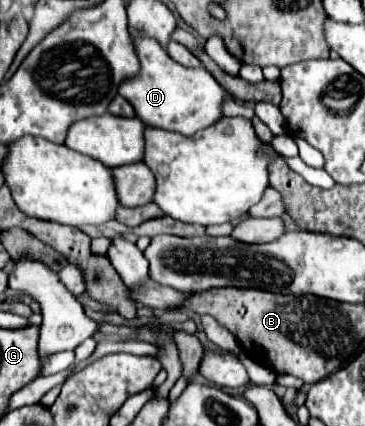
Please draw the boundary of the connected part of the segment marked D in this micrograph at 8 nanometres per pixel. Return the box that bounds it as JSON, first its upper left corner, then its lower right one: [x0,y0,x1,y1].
[119,38,237,136]

